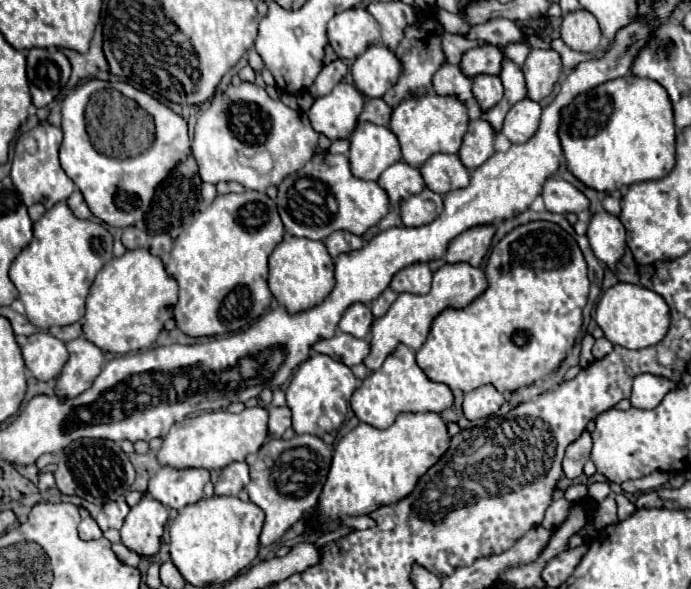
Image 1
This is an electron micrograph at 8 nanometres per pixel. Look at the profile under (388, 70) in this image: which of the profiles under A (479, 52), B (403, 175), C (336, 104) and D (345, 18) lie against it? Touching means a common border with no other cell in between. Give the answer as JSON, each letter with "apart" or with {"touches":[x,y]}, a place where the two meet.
{"A":"apart","B":"apart","C":{"touches":[358,91]},"D":{"touches":[365,50]}}

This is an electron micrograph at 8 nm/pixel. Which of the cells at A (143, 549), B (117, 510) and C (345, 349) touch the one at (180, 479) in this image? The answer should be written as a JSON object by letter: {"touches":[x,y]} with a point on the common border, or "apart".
{"A":{"touches":[159,501]},"B":"apart","C":"apart"}

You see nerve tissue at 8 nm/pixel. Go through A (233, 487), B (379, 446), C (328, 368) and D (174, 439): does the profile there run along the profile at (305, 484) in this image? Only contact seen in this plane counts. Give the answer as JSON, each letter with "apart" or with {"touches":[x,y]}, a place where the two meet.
{"A":{"touches":[249,475]},"B":{"touches":[325,480]},"C":{"touches":[308,434]},"D":{"touches":[260,447]}}

